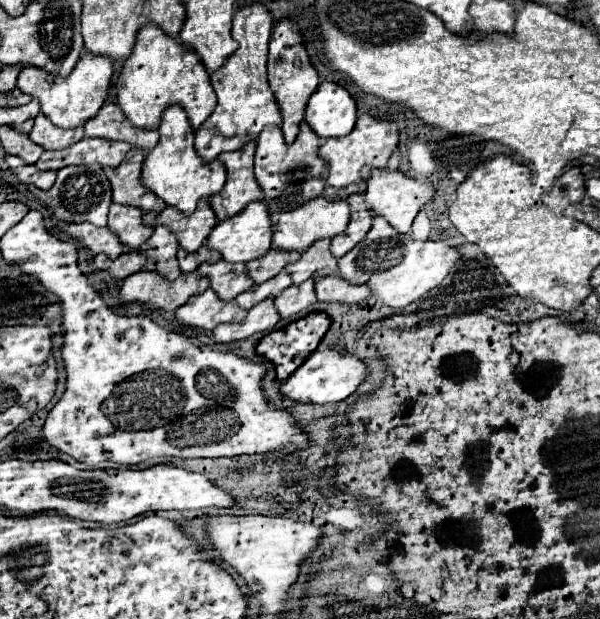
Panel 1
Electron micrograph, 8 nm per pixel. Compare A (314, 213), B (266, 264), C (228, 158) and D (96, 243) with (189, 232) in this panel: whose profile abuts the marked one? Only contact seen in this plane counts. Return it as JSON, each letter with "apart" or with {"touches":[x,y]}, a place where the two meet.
{"A":"apart","B":"apart","C":{"touches":[212,210]},"D":"apart"}

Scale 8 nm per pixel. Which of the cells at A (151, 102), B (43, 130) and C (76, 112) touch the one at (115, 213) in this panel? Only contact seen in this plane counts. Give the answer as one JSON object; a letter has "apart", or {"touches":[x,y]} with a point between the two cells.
{"A":"apart","B":"apart","C":"apart"}

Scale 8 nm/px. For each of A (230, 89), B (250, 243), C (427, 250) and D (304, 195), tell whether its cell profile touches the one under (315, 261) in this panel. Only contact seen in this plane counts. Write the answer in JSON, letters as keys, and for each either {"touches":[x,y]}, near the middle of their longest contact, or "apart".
{"A":"apart","B":"apart","C":{"touches":[337,266]},"D":"apart"}

